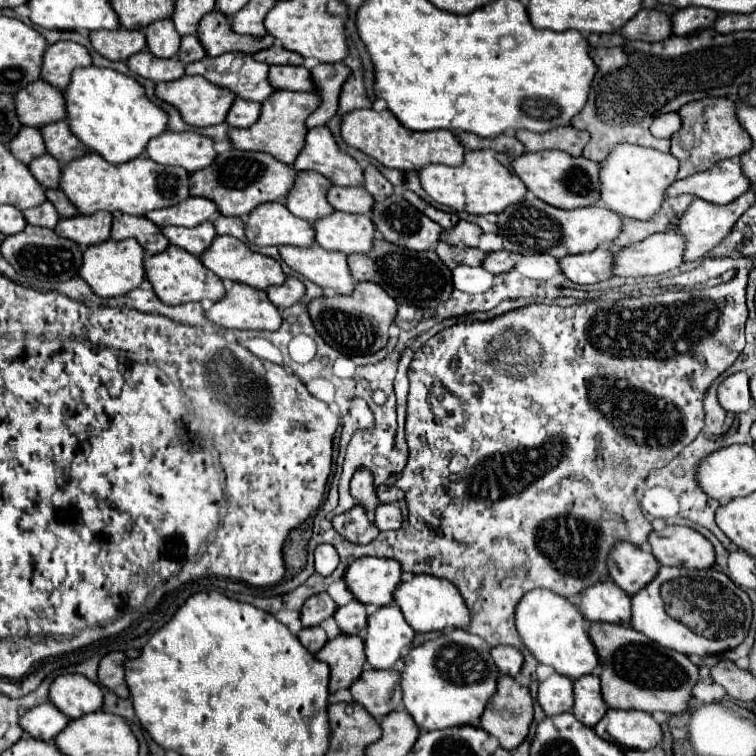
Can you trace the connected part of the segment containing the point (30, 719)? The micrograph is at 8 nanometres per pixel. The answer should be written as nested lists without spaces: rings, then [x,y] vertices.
[[[50,703],[32,707],[20,717],[20,727],[30,737],[40,741],[52,741],[58,735],[58,731],[66,727],[66,723],[68,723],[68,717],[64,713],[58,713],[58,709],[54,709],[54,705]]]

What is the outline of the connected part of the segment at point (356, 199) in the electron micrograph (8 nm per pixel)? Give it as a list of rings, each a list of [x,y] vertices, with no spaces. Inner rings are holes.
[[[332,187],[328,191],[328,201],[336,211],[364,215],[372,215],[376,203],[364,187]]]

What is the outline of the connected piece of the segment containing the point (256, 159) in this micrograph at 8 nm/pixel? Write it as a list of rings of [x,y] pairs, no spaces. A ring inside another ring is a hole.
[[[232,149],[220,153],[214,165],[208,165],[206,169],[200,169],[194,175],[190,175],[190,193],[212,199],[222,215],[248,215],[252,209],[256,209],[262,203],[278,201],[278,199],[284,201],[292,191],[294,181],[300,173],[302,171],[296,171],[292,165],[278,161],[270,153]]]

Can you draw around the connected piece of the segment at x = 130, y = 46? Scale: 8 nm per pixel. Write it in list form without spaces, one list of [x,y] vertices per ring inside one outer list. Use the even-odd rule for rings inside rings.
[[[116,29],[116,31],[92,31],[90,33],[92,47],[106,59],[112,61],[124,61],[134,53],[144,51],[146,45],[146,35],[142,31],[130,31],[130,29]]]

